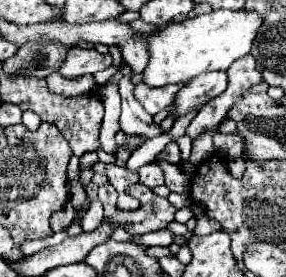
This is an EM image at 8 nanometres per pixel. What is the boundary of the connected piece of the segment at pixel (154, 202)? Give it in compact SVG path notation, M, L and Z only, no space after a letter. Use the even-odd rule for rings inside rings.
M112 184L100 186L98 192L100 202L104 204L104 220L114 226L122 226L130 236L142 236L148 232L164 230L174 220L176 208L166 198L156 196L144 184L134 184L126 190L142 202L142 208L136 210L136 216L112 216L112 194L116 194Z

